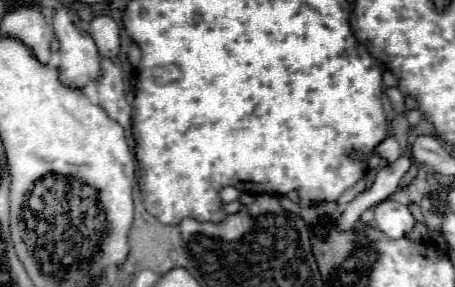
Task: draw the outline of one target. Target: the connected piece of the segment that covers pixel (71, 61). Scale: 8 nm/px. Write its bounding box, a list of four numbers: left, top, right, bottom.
[52,7,100,89]

